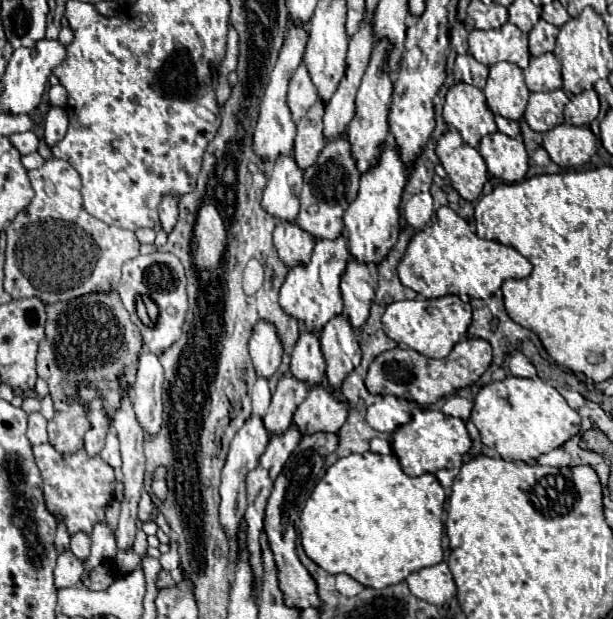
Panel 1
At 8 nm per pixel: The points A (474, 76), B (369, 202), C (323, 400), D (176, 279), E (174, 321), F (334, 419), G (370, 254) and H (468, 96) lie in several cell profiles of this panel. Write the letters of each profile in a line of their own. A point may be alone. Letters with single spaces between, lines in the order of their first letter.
A
B G
C F
D E
H

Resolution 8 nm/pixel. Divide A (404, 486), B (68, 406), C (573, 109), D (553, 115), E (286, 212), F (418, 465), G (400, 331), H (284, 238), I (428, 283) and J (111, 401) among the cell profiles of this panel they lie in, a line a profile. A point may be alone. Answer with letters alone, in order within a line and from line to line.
A
B J
C
D
E
F
G
H
I

